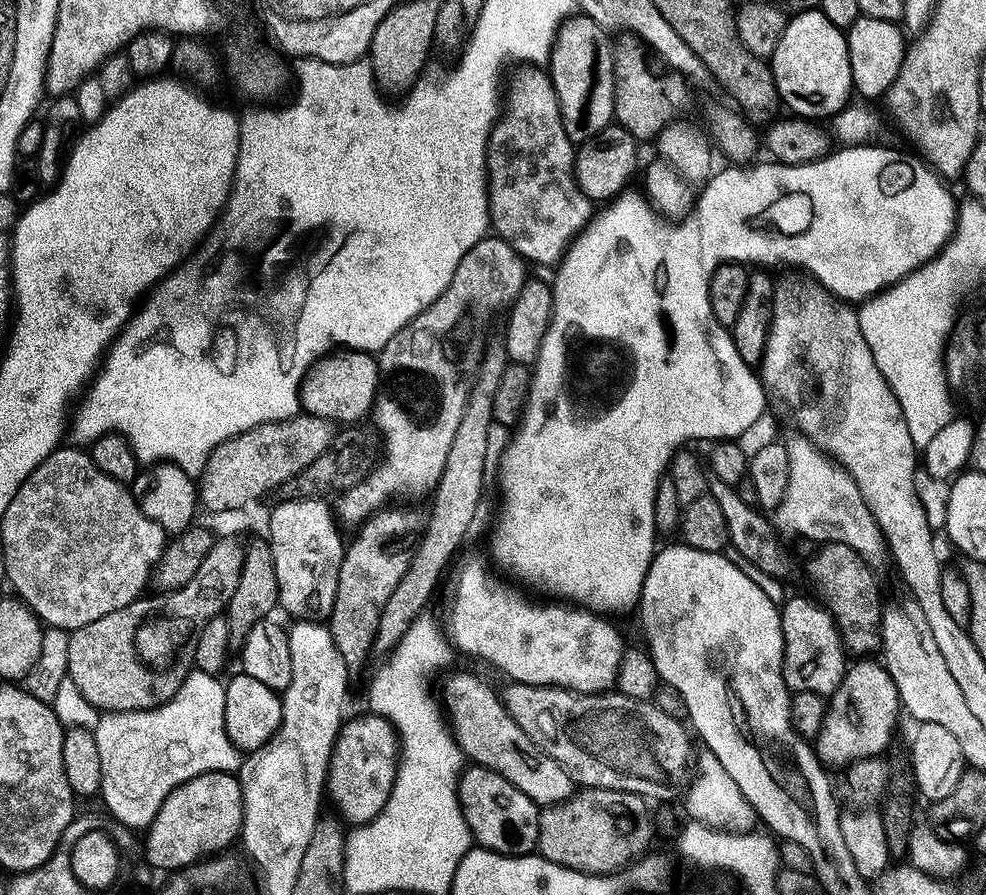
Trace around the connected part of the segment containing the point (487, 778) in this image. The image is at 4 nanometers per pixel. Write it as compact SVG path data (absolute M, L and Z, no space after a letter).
M479 766L465 767L456 786L456 797L460 799L460 813L472 831L472 839L484 847L481 849L497 856L526 856L537 851L541 805L526 798L502 774Z

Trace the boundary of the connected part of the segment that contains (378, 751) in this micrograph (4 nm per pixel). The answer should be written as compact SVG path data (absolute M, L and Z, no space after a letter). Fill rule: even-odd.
M375 714L345 719L328 763L326 792L348 826L363 826L382 810L392 789L398 763L398 737L386 718Z

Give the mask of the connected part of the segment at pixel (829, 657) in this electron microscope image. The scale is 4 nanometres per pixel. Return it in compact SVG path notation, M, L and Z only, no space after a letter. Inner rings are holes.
M788 600L780 608L780 629L784 643L784 681L793 693L812 691L816 695L828 698L838 690L844 677L846 649L840 638L840 631L836 628L835 618L828 613L827 608L813 600Z

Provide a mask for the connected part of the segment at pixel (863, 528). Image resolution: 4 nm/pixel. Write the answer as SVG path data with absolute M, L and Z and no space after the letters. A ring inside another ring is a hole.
M799 434L792 436L784 444L788 460L787 486L784 488L783 498L774 512L774 516L776 516L776 520L774 519L775 529L781 535L800 536L814 541L814 544L834 543L850 546L873 571L881 571L880 568L885 562L886 564L888 562L887 544L852 475L825 456L816 445L809 442L804 436Z

